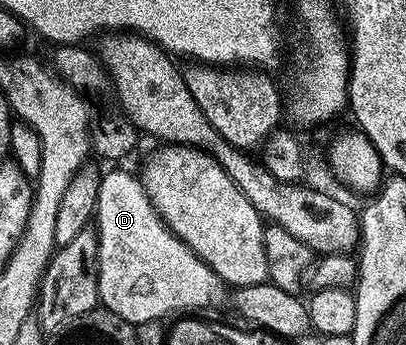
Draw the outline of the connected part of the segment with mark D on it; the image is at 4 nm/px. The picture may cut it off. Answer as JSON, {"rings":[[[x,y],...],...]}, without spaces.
{"rings":[[[111,168],[107,175],[99,178],[99,198],[93,217],[99,239],[98,301],[121,320],[132,324],[154,318],[163,320],[166,314],[175,316],[180,312],[202,311],[199,309],[210,304],[215,289],[220,289],[219,278],[164,224],[142,181],[127,170],[115,169],[119,168]]]}

